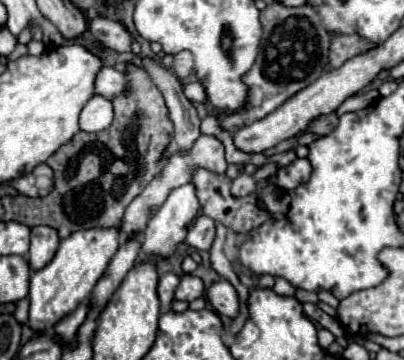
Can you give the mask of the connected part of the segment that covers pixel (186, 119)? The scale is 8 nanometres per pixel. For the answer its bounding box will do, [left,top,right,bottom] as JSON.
[143,58,201,150]

